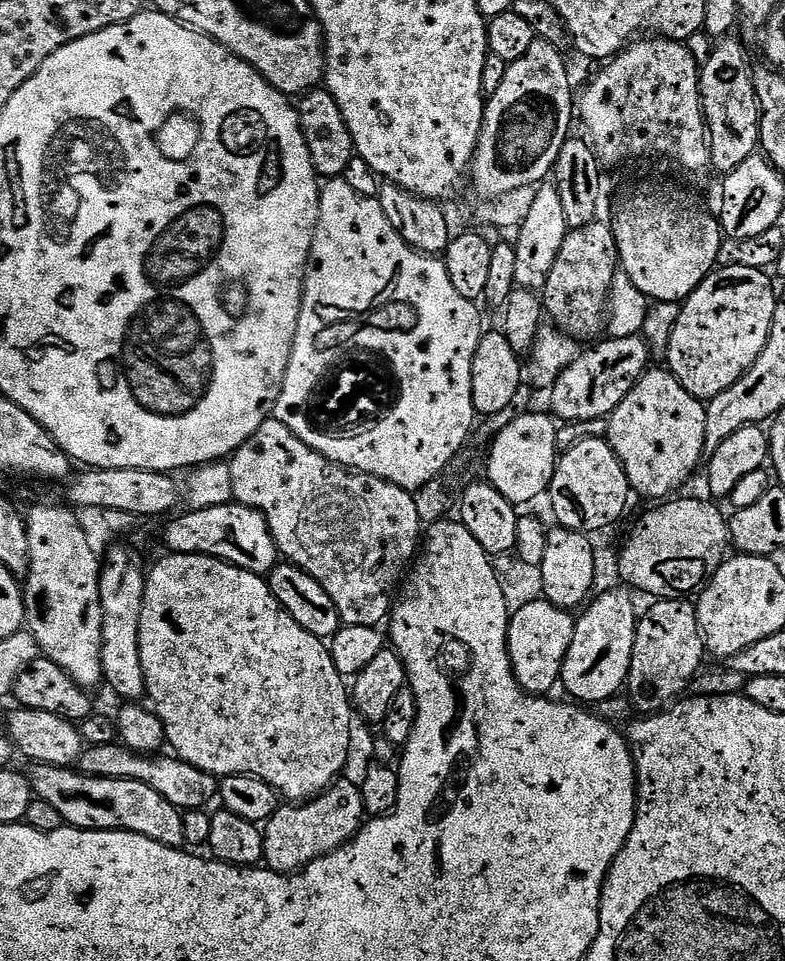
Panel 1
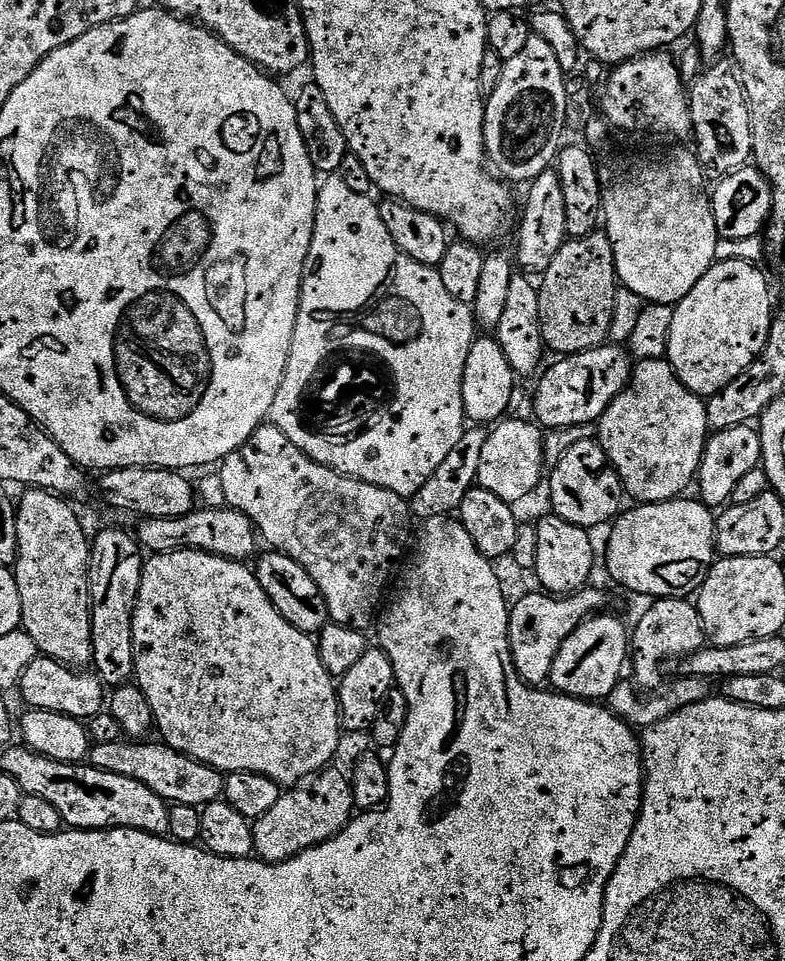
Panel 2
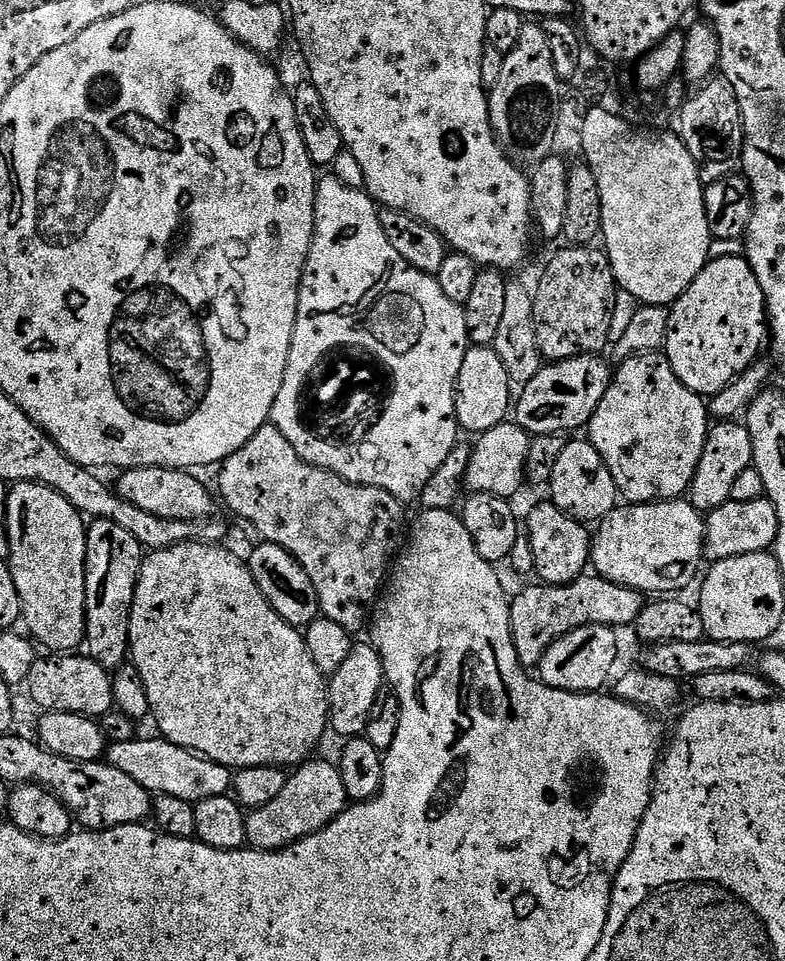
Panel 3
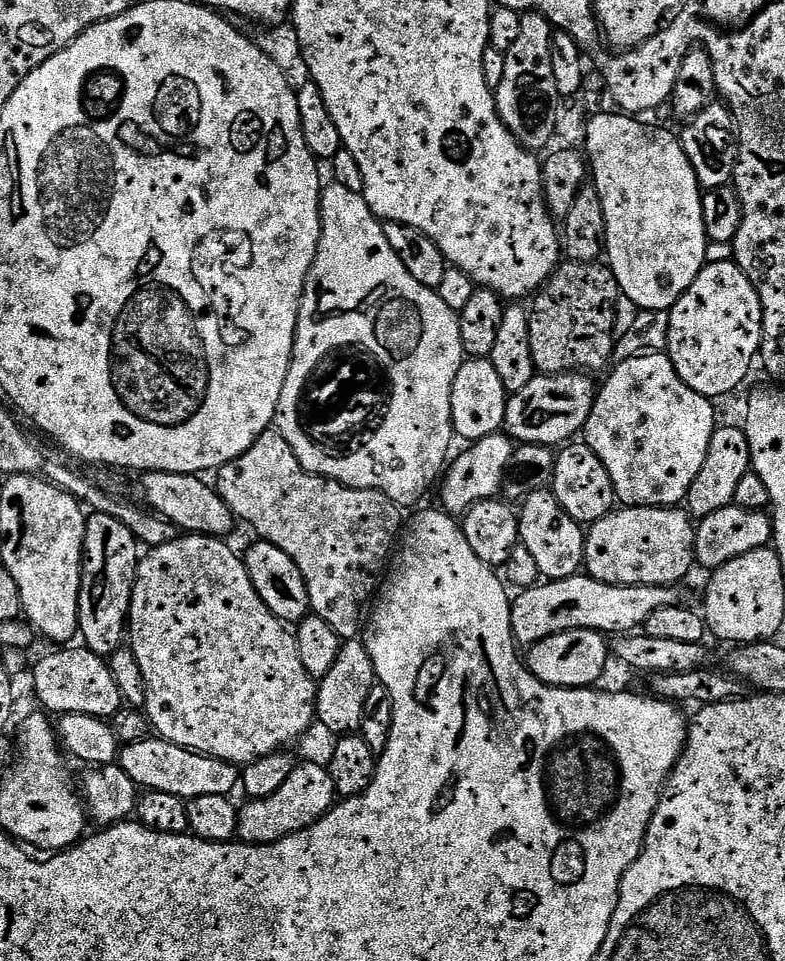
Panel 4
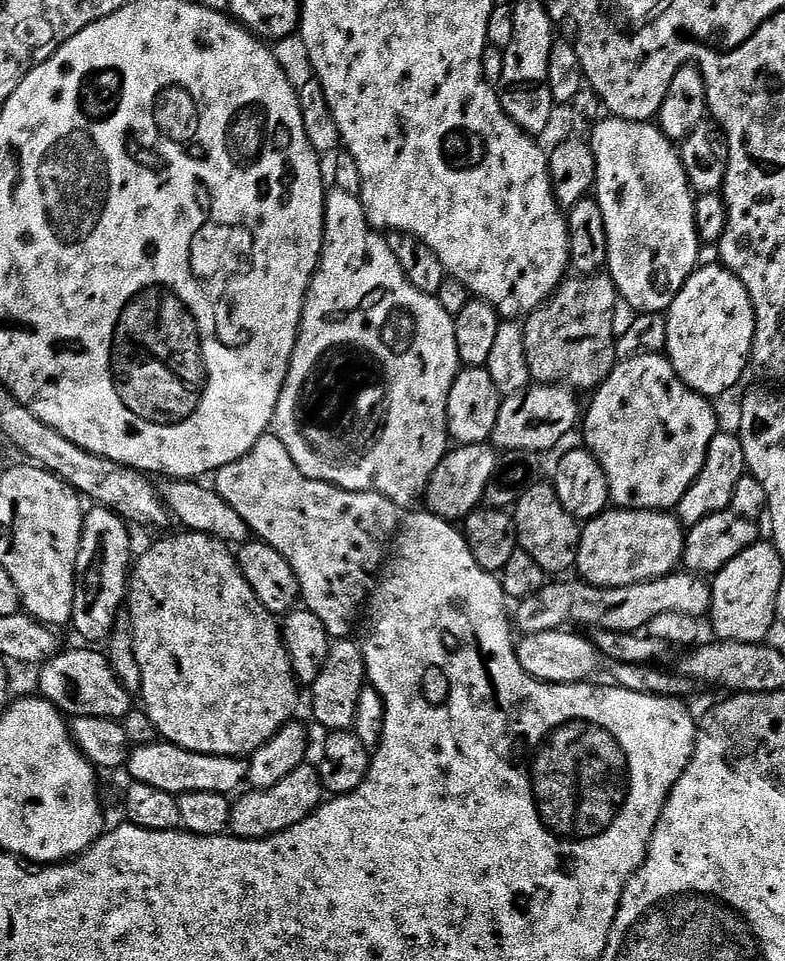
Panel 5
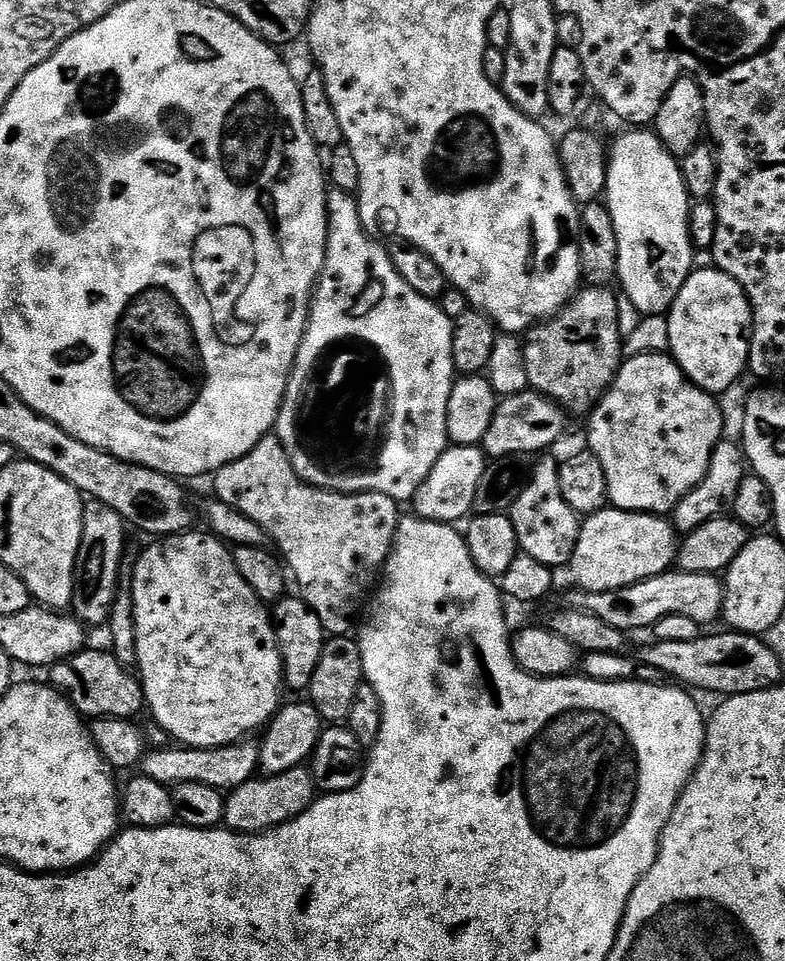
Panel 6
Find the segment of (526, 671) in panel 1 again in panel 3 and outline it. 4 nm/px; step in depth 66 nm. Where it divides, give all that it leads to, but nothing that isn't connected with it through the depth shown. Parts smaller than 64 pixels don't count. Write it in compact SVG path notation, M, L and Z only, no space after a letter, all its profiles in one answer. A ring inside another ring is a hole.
M595 574L579 576L572 584L525 587L512 601L512 637L518 650L520 663L539 665L548 647L558 638L588 624L601 624L607 628L623 630L627 624L635 625L646 600L641 593L626 586L618 586Z

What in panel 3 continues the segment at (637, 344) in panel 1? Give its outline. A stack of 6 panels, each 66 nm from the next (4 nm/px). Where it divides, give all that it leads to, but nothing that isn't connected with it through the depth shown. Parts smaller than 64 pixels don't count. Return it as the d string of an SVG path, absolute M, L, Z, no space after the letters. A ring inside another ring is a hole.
M577 354L574 358L557 359L557 364L545 363L530 383L523 385L514 404L514 420L529 436L556 436L559 432L583 429L592 421L614 377L604 360L596 356Z

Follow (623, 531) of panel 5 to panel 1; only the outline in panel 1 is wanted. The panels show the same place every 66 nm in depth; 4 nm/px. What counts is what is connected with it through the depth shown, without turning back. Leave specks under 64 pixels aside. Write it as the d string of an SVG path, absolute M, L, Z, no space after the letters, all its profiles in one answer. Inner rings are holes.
M680 498L669 499L667 502L656 506L661 506L661 508L656 508L653 510L653 512L646 513L645 516L633 526L632 533L629 534L628 541L625 542L624 549L622 549L620 552L620 576L625 580L626 583L629 584L625 585L627 585L629 589L635 590L637 593L639 593L638 591L645 592L646 595L652 596L651 598L659 598L661 600L678 600L687 597L689 595L687 592L694 591L693 593L695 593L697 589L699 589L701 585L705 583L705 581L711 578L712 575L714 575L714 573L720 569L720 565L723 564L726 559L726 553L724 553L724 551L729 551L730 548L730 541L728 538L728 520L726 519L726 516L723 516L723 514L711 504L711 502L713 503L711 499L708 499L709 501L676 499Z

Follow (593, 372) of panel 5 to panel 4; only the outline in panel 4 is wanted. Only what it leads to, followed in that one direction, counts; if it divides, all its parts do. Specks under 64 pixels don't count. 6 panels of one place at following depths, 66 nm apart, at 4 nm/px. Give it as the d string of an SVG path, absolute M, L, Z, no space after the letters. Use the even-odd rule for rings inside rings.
M561 263L547 284L535 293L530 305L530 350L537 373L596 374L599 368L607 369L613 359L616 304L620 299L618 282L611 268L603 263Z

